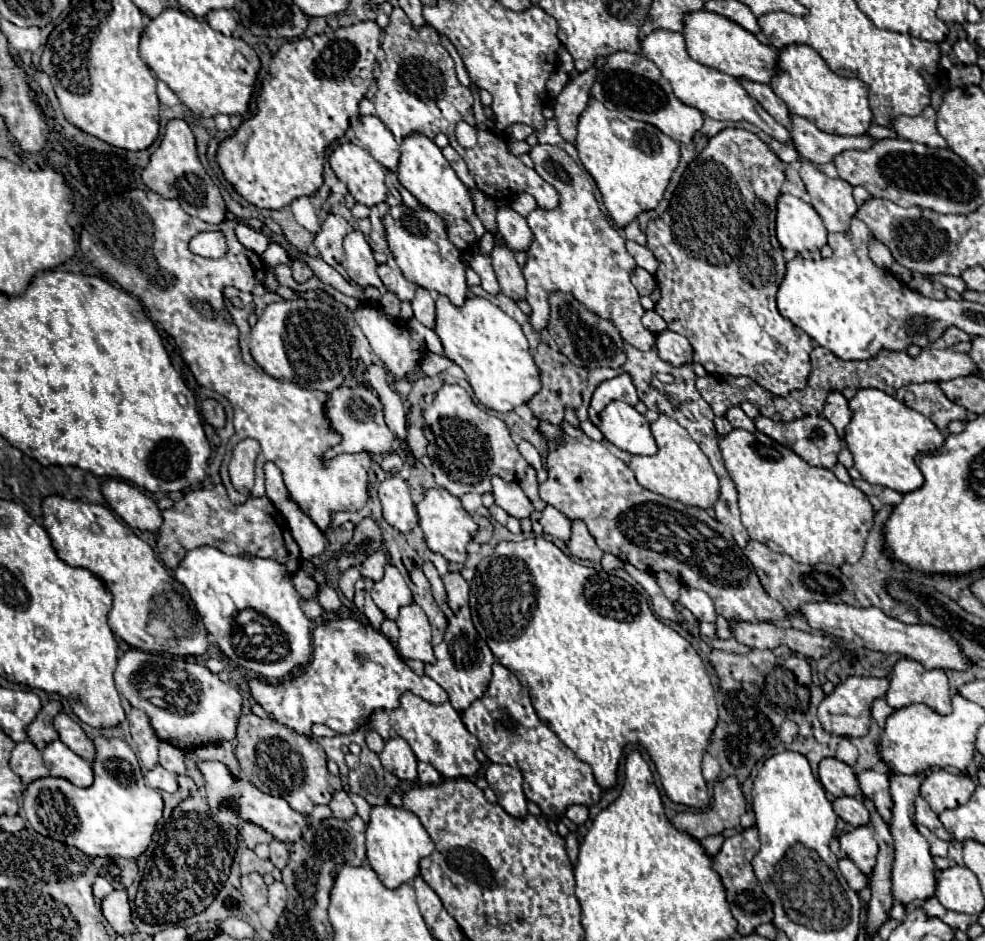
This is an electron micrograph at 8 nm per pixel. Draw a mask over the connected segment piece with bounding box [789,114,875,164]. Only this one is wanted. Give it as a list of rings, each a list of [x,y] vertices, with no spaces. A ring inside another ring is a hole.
[[[791,114],[791,136],[795,140],[795,148],[801,154],[801,158],[811,160],[813,164],[827,164],[833,160],[833,156],[841,154],[849,148],[871,148],[875,142],[869,136],[837,136],[837,134],[825,134],[821,132],[811,120]]]

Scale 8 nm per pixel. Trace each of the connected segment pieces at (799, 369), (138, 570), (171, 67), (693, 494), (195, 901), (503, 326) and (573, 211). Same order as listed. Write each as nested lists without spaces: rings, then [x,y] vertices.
[[[727,128],[721,130],[717,136],[713,136],[709,140],[709,144],[697,154],[697,158],[687,166],[687,170],[681,176],[681,182],[671,198],[669,208],[665,210],[665,214],[661,214],[657,220],[651,220],[647,224],[647,248],[653,252],[653,256],[657,258],[659,266],[657,266],[657,286],[661,290],[661,298],[655,306],[655,312],[659,316],[663,316],[663,320],[667,322],[669,330],[683,334],[691,346],[693,346],[693,360],[699,362],[709,374],[731,374],[731,376],[747,376],[753,378],[759,386],[767,388],[769,392],[773,392],[775,396],[787,396],[791,390],[801,390],[807,384],[809,372],[811,372],[811,362],[809,362],[809,354],[813,350],[813,340],[799,330],[791,320],[783,318],[777,310],[775,304],[775,294],[779,290],[779,284],[783,282],[783,274],[785,274],[785,258],[783,258],[783,248],[775,236],[775,200],[781,194],[781,186],[785,182],[785,174],[783,174],[783,162],[769,150],[769,146],[765,142],[761,142],[753,132],[743,130],[743,128]]]
[[[47,496],[43,500],[43,528],[47,530],[57,556],[75,568],[87,568],[99,576],[113,594],[113,606],[109,612],[109,626],[115,636],[129,646],[143,652],[169,652],[173,656],[201,656],[209,648],[209,632],[201,622],[201,616],[191,604],[191,598],[183,584],[173,580],[167,570],[155,558],[153,548],[135,536],[135,532],[121,522],[107,506],[89,504],[81,500],[67,500],[63,496]]]
[[[167,8],[153,18],[141,34],[141,60],[163,80],[179,100],[197,116],[245,114],[259,72],[259,58],[241,38],[227,38],[209,28],[205,20],[187,16],[180,9]]]
[[[659,414],[659,418],[651,424],[653,438],[659,446],[657,454],[653,456],[633,456],[629,462],[629,468],[633,470],[637,482],[665,498],[679,500],[687,506],[697,508],[711,508],[719,498],[719,480],[707,460],[707,456],[701,452],[701,448],[691,440],[685,428],[677,424],[677,420]]]
[[[231,742],[207,744],[187,752],[185,758],[187,774],[195,780],[199,788],[195,794],[191,794],[179,806],[173,808],[171,818],[161,830],[157,848],[153,850],[153,856],[149,858],[143,870],[143,880],[137,890],[135,904],[137,904],[137,914],[149,924],[179,922],[183,918],[191,918],[203,912],[215,900],[217,892],[221,890],[221,884],[225,884],[231,870],[233,862],[231,854],[235,854],[237,850],[239,816],[237,810],[233,810],[227,804],[221,804],[221,808],[209,808],[203,786],[205,780],[201,772],[197,772],[195,768],[195,764],[201,760],[217,760],[225,764],[229,772],[233,772],[233,776],[239,778],[239,764],[233,754]]]
[[[439,296],[435,308],[437,320],[433,330],[443,344],[445,356],[463,368],[475,398],[485,408],[511,412],[517,406],[529,402],[541,390],[541,380],[537,364],[529,352],[529,342],[521,326],[499,306],[477,296],[467,298],[463,306],[455,306],[447,296]]]
[[[537,144],[531,148],[529,156],[535,162],[535,172],[545,182],[553,184],[561,196],[559,208],[535,208],[527,216],[527,224],[533,230],[535,240],[527,250],[523,276],[527,280],[527,302],[533,308],[533,314],[529,316],[533,328],[541,330],[547,326],[547,296],[553,290],[561,290],[573,294],[597,316],[611,320],[625,342],[647,352],[655,344],[655,336],[641,324],[641,316],[645,310],[639,302],[635,286],[631,284],[631,270],[635,268],[635,260],[627,252],[625,240],[599,210],[585,170],[581,170],[569,158],[569,154],[557,146]]]

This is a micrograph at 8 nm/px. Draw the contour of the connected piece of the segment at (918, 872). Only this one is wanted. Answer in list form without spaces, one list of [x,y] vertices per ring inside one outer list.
[[[891,772],[889,774],[889,792],[893,798],[893,820],[891,820],[891,836],[895,838],[895,864],[893,864],[893,896],[901,904],[909,904],[913,900],[927,900],[935,894],[935,862],[929,852],[929,842],[919,834],[915,826],[915,794],[919,794],[921,780],[925,772],[917,776],[905,776]]]

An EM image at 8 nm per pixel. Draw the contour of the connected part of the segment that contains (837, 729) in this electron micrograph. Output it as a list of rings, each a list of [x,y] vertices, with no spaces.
[[[851,676],[843,684],[839,684],[833,694],[825,696],[825,700],[819,704],[819,720],[823,728],[829,734],[843,736],[843,738],[859,738],[865,736],[869,730],[871,720],[871,704],[877,698],[883,698],[889,688],[887,678],[863,678],[863,676]]]

